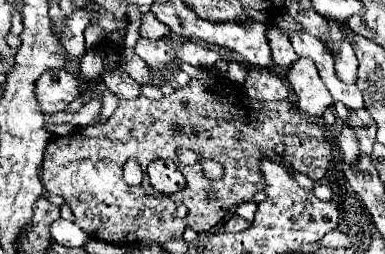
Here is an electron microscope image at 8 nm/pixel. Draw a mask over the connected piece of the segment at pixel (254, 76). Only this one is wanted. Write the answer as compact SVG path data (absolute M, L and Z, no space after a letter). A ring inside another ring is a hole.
M252 68L248 72L244 90L248 96L252 96L252 100L262 100L262 102L286 100L290 96L288 84L278 74L264 68Z

